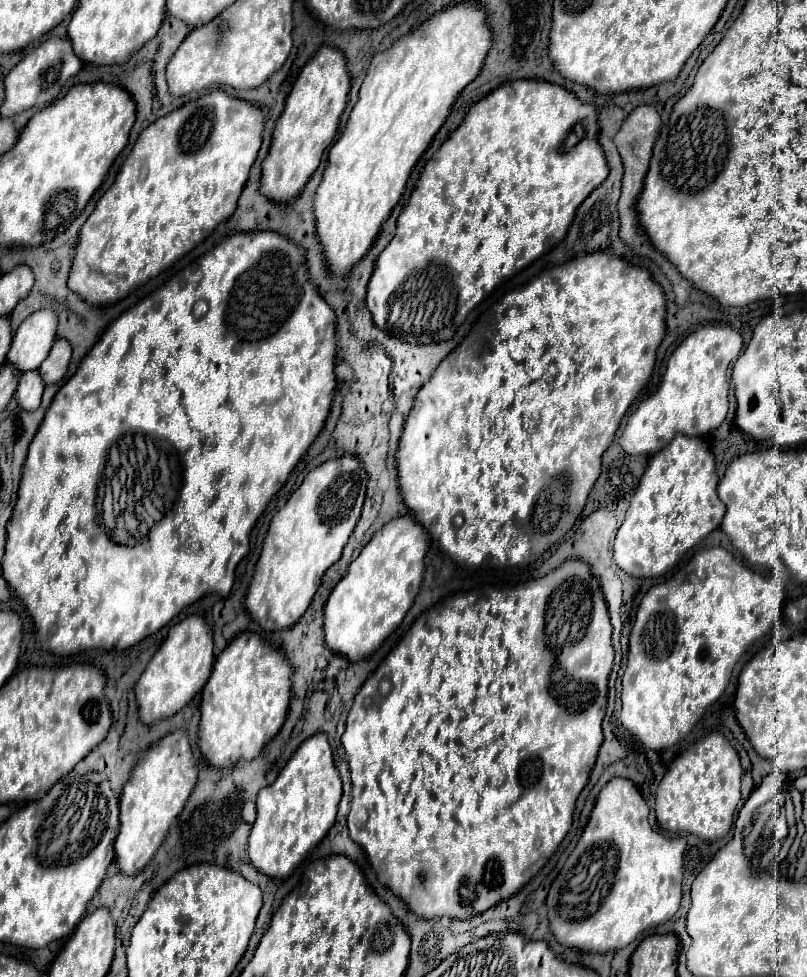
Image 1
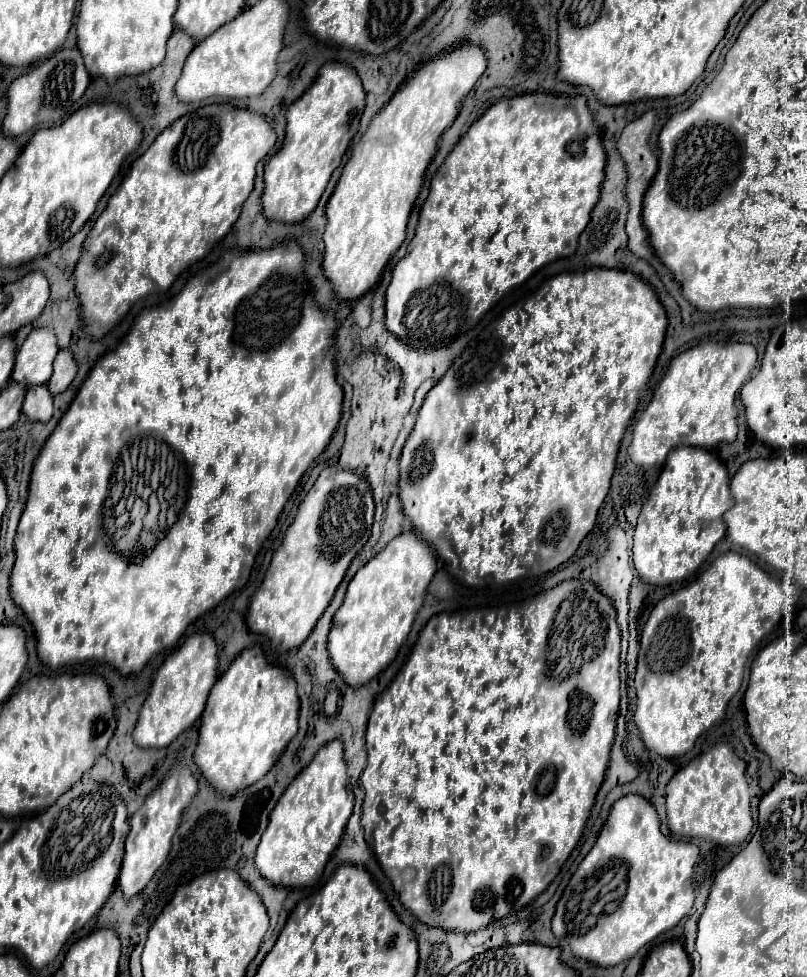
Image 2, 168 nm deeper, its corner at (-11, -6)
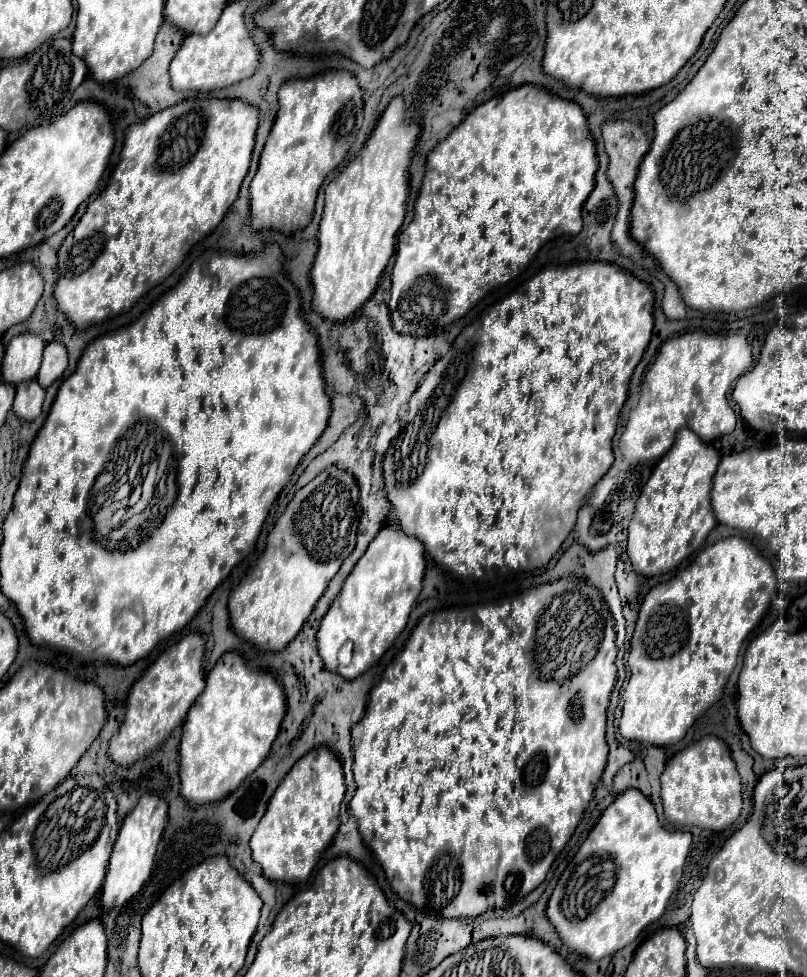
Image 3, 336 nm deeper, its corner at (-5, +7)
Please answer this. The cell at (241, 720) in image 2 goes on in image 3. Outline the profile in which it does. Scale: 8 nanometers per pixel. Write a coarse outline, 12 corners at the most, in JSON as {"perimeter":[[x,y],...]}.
{"perimeter":[[224,654],[188,710],[180,794],[232,794],[268,756],[286,698]]}

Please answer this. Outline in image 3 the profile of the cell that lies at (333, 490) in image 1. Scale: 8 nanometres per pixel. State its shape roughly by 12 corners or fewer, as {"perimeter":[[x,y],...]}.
{"perimeter":[[352,474],[296,492],[230,596],[262,652],[300,632],[354,550]]}

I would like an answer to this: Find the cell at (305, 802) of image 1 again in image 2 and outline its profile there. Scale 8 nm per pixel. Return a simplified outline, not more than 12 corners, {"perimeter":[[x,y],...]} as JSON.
{"perimeter":[[344,743],[278,799],[256,867],[310,887],[352,815]]}

